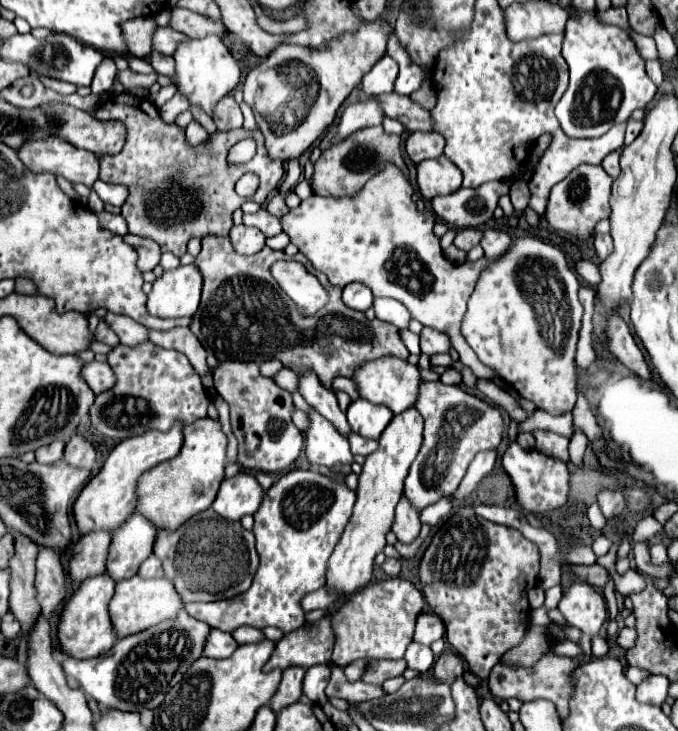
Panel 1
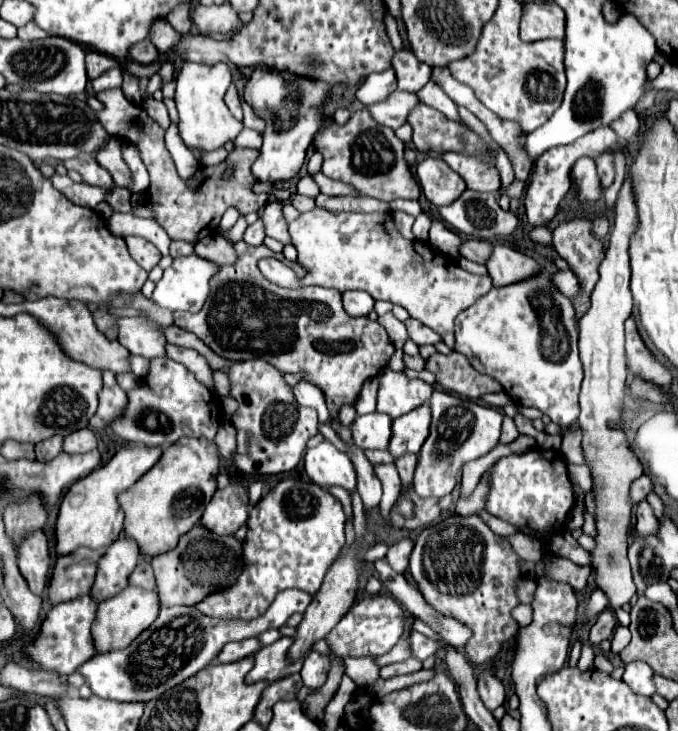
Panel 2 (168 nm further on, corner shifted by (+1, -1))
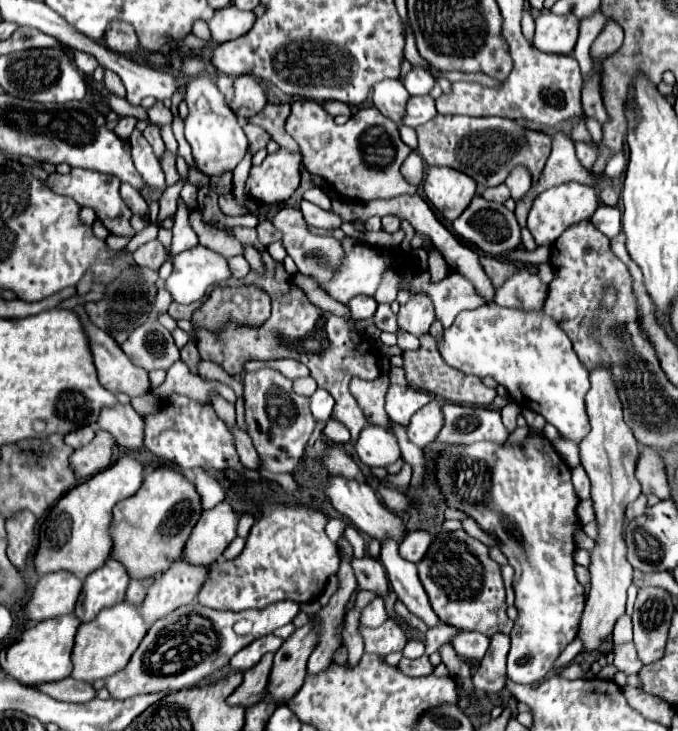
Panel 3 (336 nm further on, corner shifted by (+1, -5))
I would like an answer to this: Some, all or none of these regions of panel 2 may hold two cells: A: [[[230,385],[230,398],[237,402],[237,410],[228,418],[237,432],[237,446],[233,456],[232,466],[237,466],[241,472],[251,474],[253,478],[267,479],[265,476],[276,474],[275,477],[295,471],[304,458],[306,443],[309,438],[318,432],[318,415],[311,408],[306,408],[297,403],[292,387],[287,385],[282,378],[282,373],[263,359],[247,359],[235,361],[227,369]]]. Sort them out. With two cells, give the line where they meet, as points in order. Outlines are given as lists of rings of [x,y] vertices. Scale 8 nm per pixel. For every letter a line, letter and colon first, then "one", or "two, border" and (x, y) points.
A: one

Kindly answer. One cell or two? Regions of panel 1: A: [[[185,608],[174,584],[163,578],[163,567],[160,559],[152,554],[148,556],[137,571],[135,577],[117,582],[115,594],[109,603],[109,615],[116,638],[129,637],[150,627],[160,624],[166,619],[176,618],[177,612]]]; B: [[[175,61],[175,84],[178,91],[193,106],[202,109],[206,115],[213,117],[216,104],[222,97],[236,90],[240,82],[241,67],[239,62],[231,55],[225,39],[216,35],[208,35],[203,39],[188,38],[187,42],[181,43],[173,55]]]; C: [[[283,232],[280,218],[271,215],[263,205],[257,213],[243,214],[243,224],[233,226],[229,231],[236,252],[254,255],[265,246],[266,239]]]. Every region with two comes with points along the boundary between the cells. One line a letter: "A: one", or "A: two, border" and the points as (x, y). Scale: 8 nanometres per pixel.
A: two, border (137, 574), (142, 578), (162, 578)
B: one
C: two, border (243, 224), (255, 226), (266, 238)

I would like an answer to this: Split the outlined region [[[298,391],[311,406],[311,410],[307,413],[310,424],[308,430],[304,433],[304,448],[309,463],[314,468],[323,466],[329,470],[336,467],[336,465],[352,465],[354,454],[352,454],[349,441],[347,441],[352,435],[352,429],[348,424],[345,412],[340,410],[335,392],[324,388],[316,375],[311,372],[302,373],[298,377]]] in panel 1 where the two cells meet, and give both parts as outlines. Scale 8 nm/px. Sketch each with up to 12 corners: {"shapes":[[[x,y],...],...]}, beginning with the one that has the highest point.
{"shapes":[[[302,373],[298,391],[346,440],[352,435],[334,391]],[[311,408],[305,454],[314,468],[352,465],[349,441]]]}

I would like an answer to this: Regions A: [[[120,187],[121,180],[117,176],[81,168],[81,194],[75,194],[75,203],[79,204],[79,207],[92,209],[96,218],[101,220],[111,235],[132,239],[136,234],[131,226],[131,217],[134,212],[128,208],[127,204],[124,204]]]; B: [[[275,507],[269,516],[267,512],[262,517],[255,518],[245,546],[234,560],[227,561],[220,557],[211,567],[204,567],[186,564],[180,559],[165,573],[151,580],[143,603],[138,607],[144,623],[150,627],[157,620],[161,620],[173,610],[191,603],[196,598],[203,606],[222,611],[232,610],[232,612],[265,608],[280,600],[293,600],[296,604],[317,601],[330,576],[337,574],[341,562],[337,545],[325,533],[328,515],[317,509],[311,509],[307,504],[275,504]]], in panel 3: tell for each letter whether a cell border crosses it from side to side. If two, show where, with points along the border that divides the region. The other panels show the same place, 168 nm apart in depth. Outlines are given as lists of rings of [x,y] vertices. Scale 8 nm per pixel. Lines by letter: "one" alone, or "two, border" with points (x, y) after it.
A: one
B: two, border (208, 567), (208, 572), (198, 590), (197, 597)

